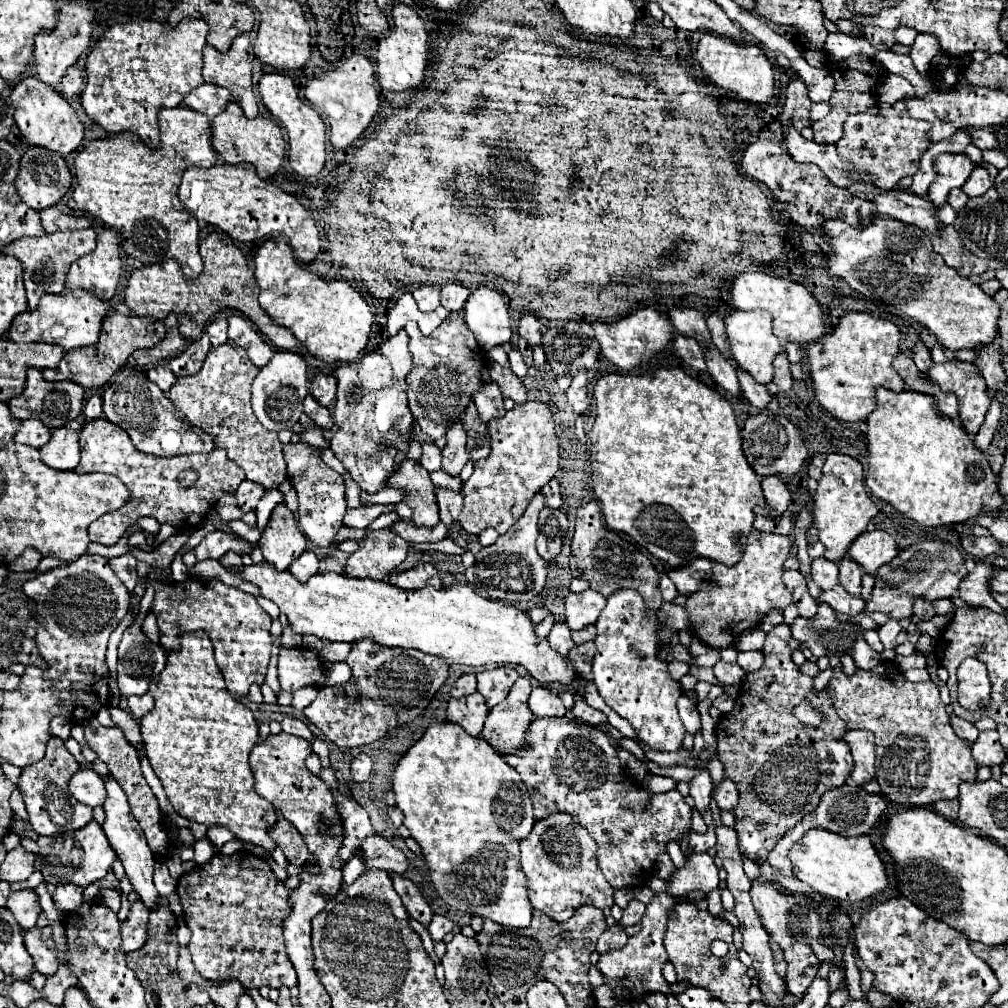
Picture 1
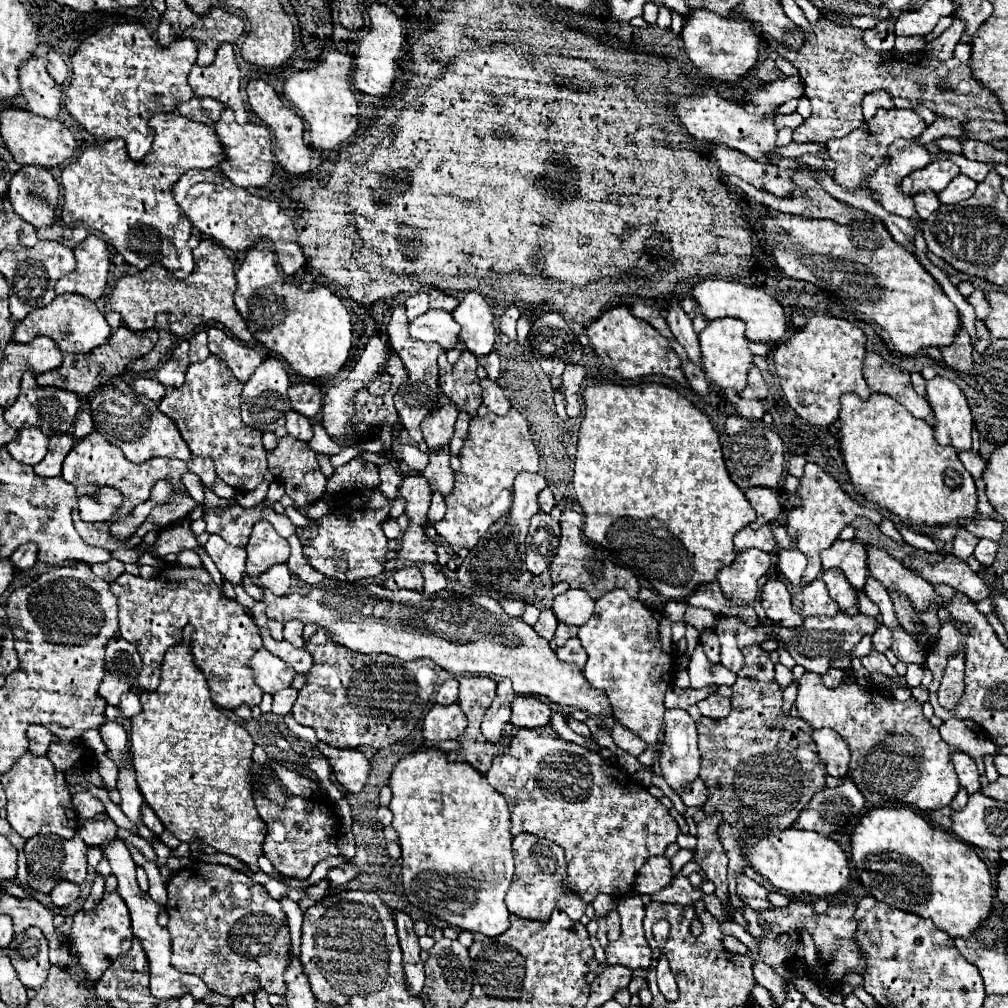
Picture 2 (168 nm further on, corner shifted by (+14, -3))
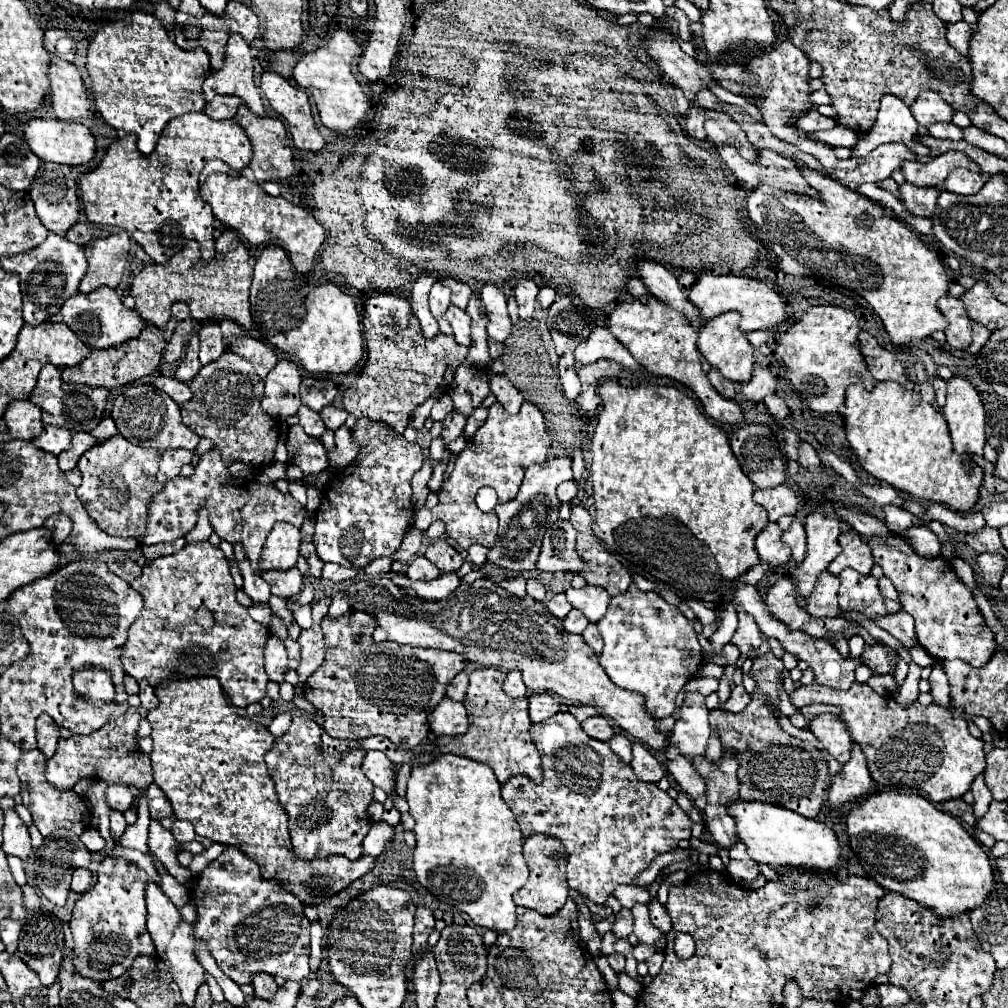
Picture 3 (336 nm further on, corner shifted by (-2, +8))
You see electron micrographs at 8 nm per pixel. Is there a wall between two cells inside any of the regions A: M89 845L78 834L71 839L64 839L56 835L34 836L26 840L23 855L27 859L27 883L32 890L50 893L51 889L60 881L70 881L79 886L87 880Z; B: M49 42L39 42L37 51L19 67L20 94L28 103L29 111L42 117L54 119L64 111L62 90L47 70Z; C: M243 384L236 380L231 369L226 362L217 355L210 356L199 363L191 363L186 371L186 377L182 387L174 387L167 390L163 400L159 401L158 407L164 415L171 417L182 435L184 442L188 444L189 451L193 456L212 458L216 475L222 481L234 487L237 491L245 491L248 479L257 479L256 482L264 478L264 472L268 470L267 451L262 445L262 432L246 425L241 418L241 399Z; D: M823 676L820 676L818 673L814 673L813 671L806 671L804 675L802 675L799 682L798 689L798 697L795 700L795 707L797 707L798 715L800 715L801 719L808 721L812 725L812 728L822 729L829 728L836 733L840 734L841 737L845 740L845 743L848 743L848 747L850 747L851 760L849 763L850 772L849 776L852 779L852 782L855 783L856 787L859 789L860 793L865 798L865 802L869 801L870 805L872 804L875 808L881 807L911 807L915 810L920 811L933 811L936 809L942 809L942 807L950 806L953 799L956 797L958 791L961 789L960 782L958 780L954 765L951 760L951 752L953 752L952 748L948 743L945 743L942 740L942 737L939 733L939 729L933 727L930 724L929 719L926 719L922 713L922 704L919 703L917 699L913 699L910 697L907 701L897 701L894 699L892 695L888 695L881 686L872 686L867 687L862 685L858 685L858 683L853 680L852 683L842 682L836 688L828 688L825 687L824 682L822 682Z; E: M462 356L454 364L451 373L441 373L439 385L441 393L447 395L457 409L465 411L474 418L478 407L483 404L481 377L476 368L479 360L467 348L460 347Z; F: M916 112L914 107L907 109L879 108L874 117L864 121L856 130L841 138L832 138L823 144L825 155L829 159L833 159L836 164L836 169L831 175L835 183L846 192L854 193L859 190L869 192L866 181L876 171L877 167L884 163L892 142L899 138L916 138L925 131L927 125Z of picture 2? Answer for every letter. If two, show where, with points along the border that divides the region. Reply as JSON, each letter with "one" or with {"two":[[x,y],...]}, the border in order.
{"A":"one","B":"one","C":"one","D":"one","E":"one","F":"one"}

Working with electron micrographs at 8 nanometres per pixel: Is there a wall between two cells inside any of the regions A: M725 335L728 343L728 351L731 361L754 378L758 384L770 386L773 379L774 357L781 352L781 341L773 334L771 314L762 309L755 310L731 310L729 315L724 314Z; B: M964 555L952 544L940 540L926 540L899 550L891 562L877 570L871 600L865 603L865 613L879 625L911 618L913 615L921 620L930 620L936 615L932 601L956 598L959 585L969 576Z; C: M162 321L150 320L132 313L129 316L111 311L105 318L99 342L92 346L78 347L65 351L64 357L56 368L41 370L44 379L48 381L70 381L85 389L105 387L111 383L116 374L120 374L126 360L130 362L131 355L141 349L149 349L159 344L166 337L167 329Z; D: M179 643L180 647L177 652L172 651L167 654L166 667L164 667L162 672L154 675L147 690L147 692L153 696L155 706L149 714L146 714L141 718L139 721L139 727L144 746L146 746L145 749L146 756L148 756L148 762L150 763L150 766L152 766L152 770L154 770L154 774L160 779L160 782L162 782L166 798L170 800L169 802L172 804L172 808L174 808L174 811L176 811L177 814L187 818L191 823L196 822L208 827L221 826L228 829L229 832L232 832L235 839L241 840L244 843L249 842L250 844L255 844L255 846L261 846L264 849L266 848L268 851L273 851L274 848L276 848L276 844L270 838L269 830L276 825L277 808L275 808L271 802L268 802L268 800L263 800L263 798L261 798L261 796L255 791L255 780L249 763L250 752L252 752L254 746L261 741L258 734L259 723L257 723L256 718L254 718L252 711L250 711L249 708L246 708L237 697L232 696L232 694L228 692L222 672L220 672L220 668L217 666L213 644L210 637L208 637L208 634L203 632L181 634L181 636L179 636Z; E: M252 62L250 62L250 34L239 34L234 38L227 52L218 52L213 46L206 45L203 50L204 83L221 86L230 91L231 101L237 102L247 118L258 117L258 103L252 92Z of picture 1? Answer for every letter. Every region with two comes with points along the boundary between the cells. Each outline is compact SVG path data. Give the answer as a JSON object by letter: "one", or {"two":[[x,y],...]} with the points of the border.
{"A":"one","B":{"two":[[931,601],[917,597],[912,602],[913,614]]},"C":"one","D":"one","E":"one"}

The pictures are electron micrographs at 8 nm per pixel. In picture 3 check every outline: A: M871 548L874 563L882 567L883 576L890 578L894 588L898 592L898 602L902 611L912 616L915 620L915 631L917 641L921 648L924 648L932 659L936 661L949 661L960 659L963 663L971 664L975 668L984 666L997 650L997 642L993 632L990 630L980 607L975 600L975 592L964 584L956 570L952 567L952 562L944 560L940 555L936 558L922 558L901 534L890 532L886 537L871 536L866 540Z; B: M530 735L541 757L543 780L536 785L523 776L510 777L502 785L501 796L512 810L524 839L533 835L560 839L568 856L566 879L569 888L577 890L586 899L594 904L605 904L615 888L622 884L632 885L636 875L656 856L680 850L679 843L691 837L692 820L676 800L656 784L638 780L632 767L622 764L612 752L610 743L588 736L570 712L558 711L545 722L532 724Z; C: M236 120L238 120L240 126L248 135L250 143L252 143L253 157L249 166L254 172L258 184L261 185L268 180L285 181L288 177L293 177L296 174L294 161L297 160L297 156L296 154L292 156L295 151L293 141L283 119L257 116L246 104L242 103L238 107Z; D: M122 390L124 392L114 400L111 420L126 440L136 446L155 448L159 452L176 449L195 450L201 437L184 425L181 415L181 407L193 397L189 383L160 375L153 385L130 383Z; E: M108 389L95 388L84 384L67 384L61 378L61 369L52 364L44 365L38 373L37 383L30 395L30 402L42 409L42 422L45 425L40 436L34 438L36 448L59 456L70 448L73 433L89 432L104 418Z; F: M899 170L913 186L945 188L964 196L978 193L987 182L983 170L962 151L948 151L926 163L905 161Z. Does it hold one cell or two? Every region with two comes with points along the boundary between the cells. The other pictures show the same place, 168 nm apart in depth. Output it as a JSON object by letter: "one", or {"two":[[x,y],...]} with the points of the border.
{"A":"one","B":"one","C":"one","D":{"two":[[153,385],[167,393],[181,406]]},"E":{"two":[[45,425],[52,424],[65,427],[72,433]]},"F":{"two":[[982,173],[957,166],[942,182],[942,187]]}}

